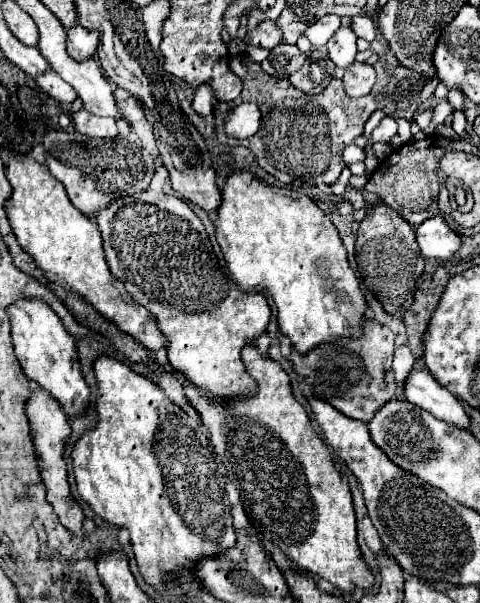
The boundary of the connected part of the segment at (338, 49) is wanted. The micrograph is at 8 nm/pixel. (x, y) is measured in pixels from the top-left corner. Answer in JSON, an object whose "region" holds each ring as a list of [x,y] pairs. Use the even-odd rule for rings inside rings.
{"region":[[[340,28],[326,44],[328,48],[328,56],[330,60],[338,66],[338,68],[348,68],[350,64],[356,62],[356,34],[352,32],[352,28]]]}

